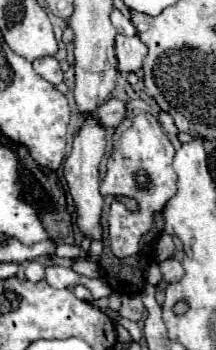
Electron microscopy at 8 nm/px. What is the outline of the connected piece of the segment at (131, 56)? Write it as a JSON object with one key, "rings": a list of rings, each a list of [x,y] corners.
{"rings":[[[116,35],[116,57],[118,57],[118,71],[120,73],[136,73],[142,69],[146,57],[146,45],[140,41],[138,35],[124,37]]]}

